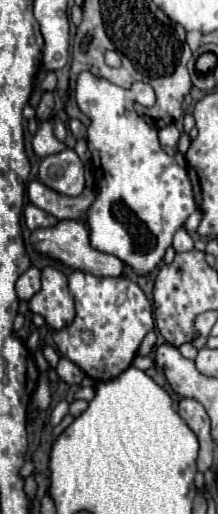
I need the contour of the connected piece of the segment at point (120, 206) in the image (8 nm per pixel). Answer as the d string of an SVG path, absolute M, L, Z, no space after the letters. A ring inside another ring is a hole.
M82 71L76 83L76 103L80 111L90 117L88 149L92 153L92 163L98 165L96 203L86 217L90 229L90 243L102 253L116 255L136 273L150 273L164 259L164 253L170 247L174 233L198 209L188 173L174 161L172 155L162 149L158 141L158 131L134 111L134 95L130 89L116 87L114 83L108 83L106 79L100 79L90 71Z

